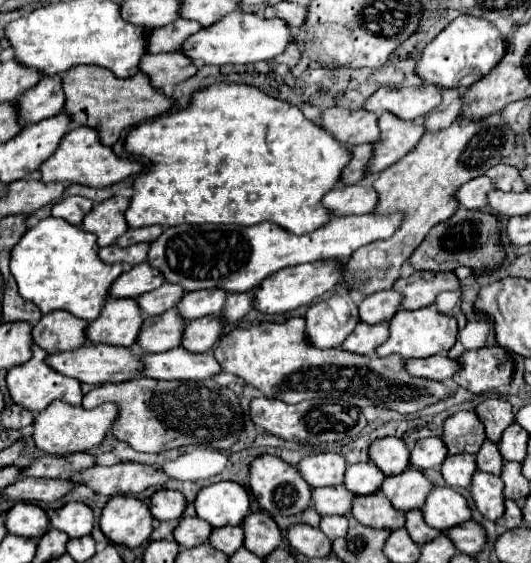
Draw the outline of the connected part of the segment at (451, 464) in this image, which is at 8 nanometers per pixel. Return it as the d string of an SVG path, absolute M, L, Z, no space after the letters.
M463 453L463 455L449 455L443 461L441 473L443 473L443 479L447 481L447 485L451 485L451 487L469 487L475 469L477 469L475 467L475 457Z

